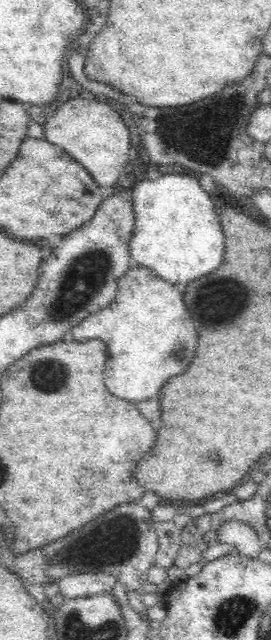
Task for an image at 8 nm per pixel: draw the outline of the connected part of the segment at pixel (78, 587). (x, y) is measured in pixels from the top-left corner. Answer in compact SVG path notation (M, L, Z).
M104 573L68 575L57 582L57 590L64 598L87 598L95 594L110 594L117 580Z

